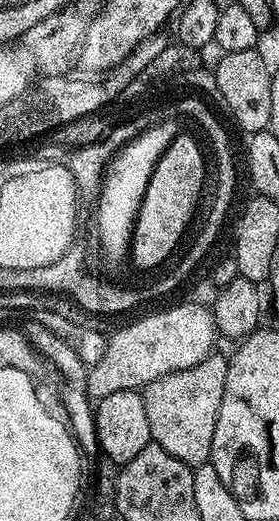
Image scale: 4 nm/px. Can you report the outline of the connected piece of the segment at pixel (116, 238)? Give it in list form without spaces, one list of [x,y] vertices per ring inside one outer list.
[[[172,122],[165,124],[156,124],[152,126],[151,133],[156,138],[152,139],[149,135],[142,135],[135,138],[132,143],[128,143],[113,157],[106,173],[103,176],[101,193],[98,195],[98,203],[94,214],[96,214],[96,230],[98,232],[98,240],[100,242],[100,250],[104,258],[104,264],[108,271],[114,272],[122,267],[124,262],[127,263],[130,255],[130,242],[134,235],[135,220],[139,214],[140,204],[143,202],[144,190],[147,189],[148,182],[151,180],[152,170],[156,166],[156,162],[162,156],[164,150],[167,149],[171,139],[175,136],[173,132]]]

